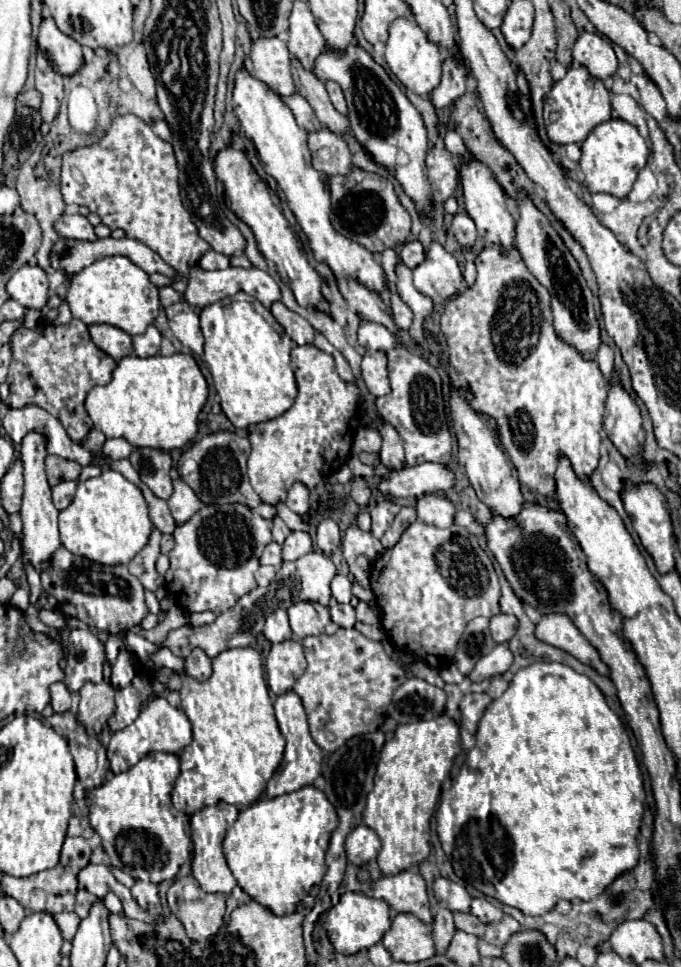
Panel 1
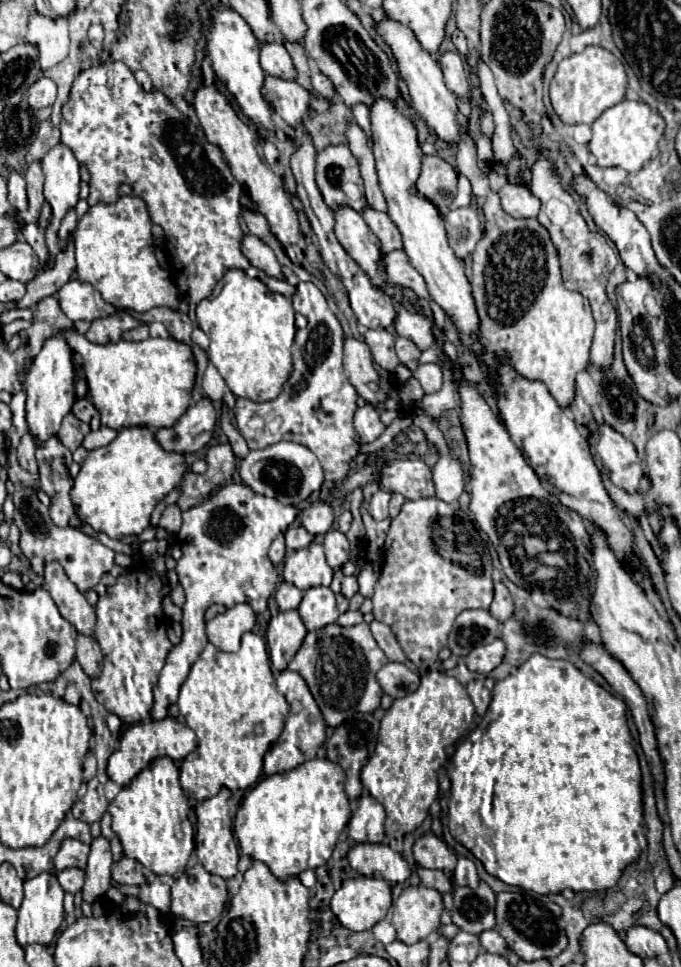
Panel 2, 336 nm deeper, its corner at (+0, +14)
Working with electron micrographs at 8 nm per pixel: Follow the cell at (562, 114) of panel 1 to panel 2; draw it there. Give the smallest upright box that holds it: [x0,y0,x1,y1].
[550,46,628,124]

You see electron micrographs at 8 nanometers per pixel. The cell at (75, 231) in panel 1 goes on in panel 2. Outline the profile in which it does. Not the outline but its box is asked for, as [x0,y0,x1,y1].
[42,142,78,268]

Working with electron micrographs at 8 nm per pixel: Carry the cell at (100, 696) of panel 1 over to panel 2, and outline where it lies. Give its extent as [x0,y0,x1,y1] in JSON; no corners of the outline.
[76,634,102,678]

